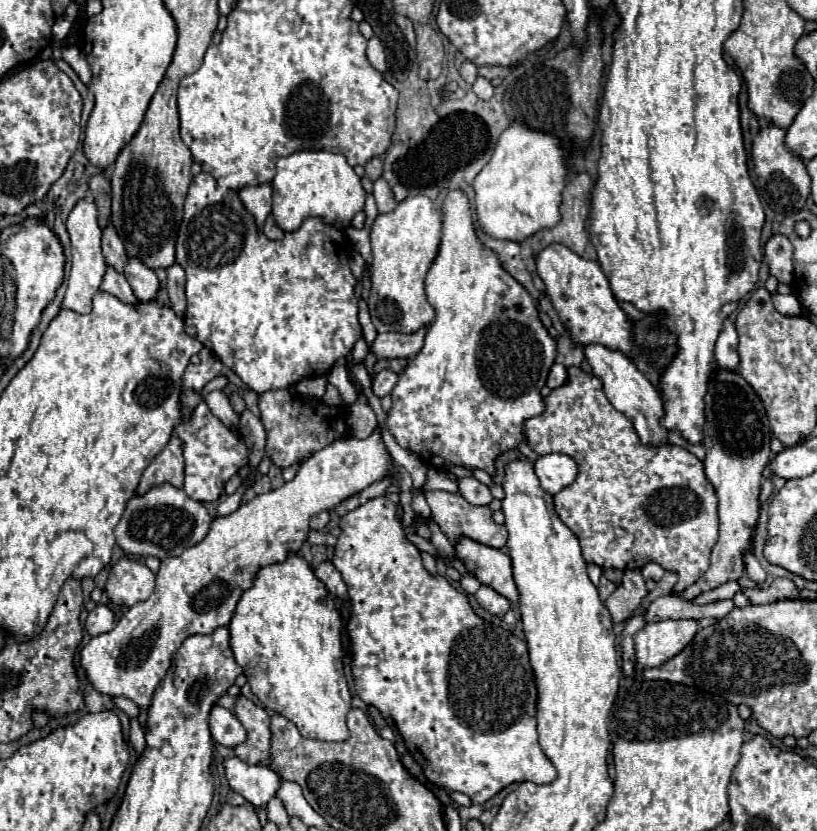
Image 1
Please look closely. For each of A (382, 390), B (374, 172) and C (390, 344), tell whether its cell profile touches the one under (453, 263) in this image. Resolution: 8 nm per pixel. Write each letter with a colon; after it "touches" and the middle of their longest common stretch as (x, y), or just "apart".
A: touches (395, 384)
B: apart
C: touches (422, 344)

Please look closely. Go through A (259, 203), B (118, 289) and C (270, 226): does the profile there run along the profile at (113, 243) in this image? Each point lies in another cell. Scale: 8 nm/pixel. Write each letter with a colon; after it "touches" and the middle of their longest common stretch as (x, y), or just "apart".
A: apart
B: touches (114, 268)
C: apart

